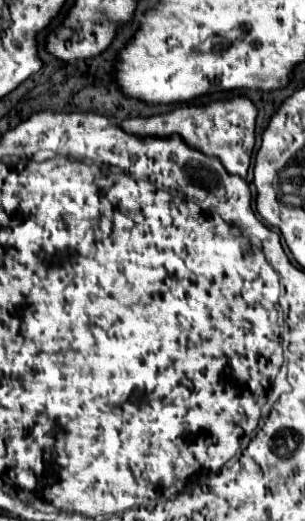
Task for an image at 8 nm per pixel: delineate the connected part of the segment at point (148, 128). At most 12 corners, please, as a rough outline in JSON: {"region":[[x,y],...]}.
{"region":[[246,97],[180,105],[118,123],[136,137],[180,135],[246,179],[256,107]]}

